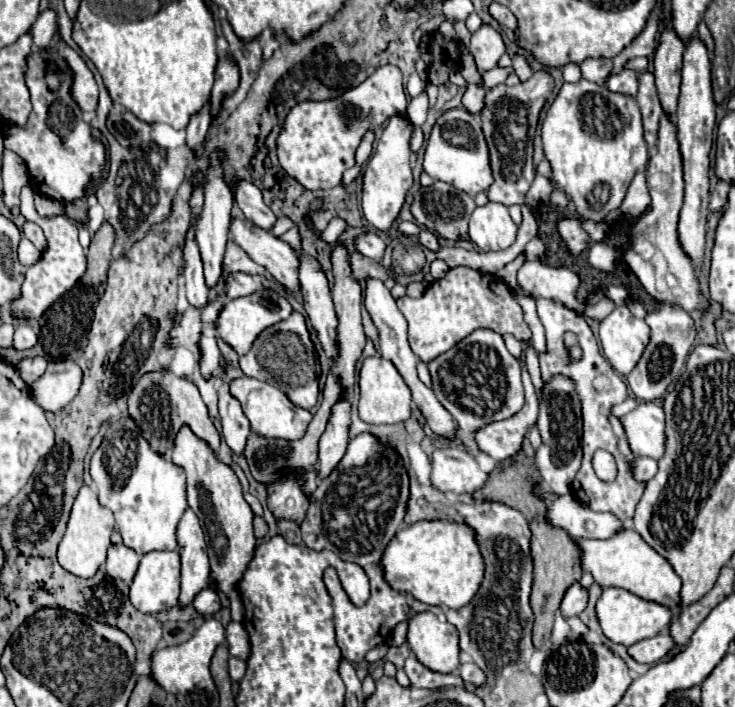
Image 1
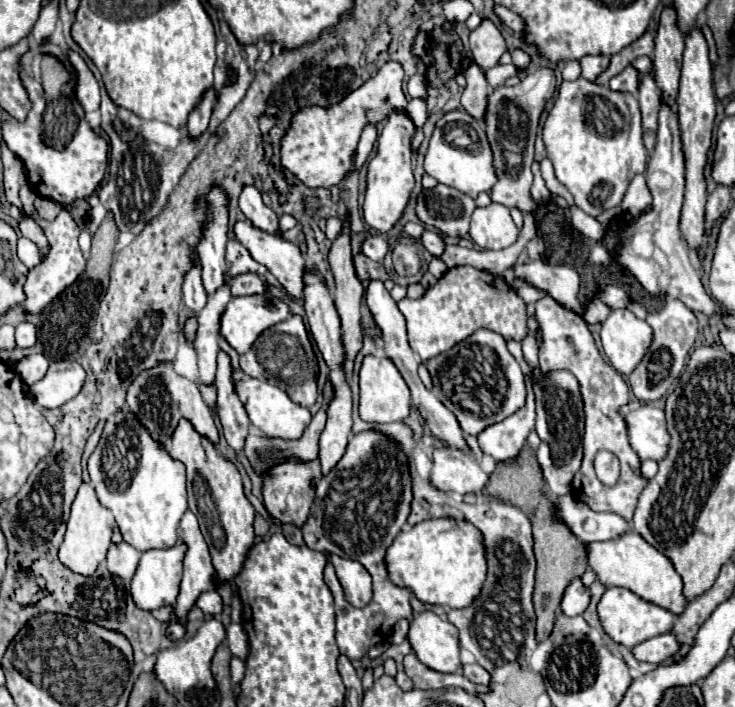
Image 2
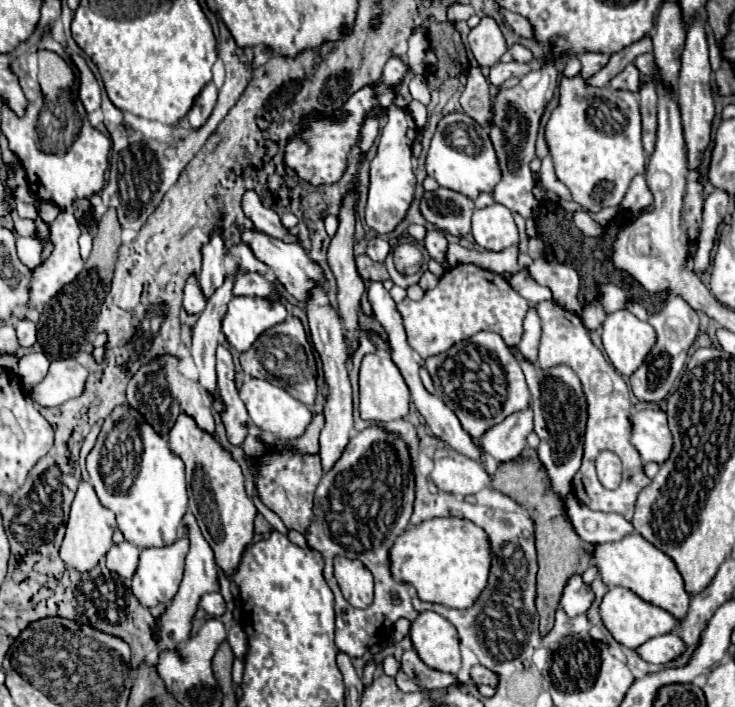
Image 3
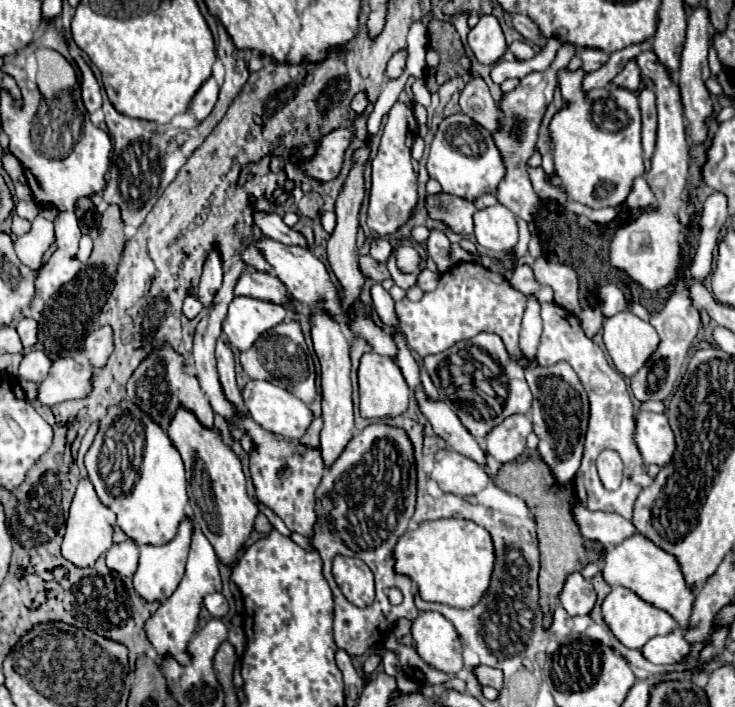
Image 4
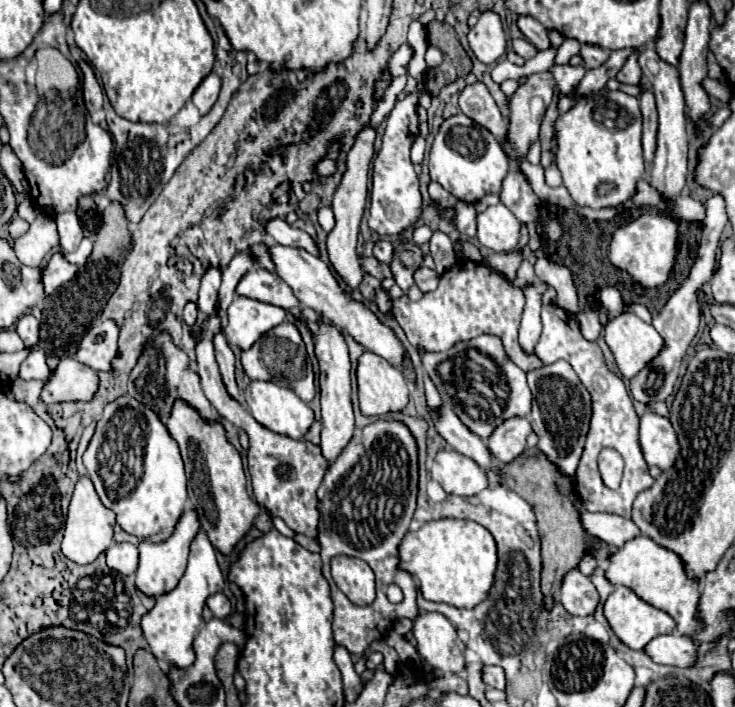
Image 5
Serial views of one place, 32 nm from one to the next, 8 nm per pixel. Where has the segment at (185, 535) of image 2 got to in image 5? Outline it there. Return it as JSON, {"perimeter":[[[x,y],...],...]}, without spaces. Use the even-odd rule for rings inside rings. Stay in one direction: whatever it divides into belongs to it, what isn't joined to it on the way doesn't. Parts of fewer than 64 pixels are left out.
{"perimeter":[[[200,530],[196,538],[190,544],[190,556],[188,556],[188,568],[180,580],[180,584],[168,594],[168,596],[158,596],[156,606],[148,616],[142,620],[144,628],[144,638],[148,640],[152,652],[160,662],[176,664],[178,668],[186,668],[194,662],[194,652],[192,652],[192,640],[202,624],[202,608],[206,604],[206,598],[210,594],[222,592],[224,588],[224,578],[216,560],[216,550],[210,544],[210,540],[204,536]]]}

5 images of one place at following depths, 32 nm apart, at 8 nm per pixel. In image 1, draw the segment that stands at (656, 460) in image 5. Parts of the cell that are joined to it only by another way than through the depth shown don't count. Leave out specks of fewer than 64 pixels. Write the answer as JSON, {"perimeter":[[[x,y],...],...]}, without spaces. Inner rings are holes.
{"perimeter":[[[654,402],[640,406],[620,418],[634,454],[660,458],[664,454],[664,410]]]}

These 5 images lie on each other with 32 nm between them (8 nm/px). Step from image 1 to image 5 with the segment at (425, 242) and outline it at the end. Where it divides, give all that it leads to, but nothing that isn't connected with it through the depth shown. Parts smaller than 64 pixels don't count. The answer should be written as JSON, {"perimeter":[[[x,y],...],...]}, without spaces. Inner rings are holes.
{"perimeter":[[[434,232],[430,242],[428,242],[428,248],[430,248],[430,256],[434,258],[436,262],[436,272],[442,276],[448,268],[452,268],[456,264],[456,258],[454,258],[454,246],[452,246],[452,240],[444,234],[444,232]]]}

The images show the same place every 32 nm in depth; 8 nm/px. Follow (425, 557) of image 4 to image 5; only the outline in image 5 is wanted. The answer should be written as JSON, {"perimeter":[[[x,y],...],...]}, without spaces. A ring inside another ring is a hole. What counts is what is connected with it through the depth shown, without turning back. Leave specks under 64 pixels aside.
{"perimeter":[[[442,518],[426,522],[420,530],[408,532],[402,538],[398,556],[400,570],[410,572],[420,582],[420,590],[426,600],[444,602],[456,608],[474,608],[480,604],[492,586],[496,570],[494,538],[484,526],[472,520]]]}

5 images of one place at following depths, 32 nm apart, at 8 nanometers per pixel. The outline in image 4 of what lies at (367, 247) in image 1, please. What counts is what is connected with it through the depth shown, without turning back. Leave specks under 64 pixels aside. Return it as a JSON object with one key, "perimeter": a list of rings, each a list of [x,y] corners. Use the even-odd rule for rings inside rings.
{"perimeter":[[[384,238],[372,240],[372,244],[370,244],[370,256],[372,256],[374,260],[378,260],[378,262],[386,262],[390,250],[392,250],[392,246],[390,246],[390,242],[384,240]]]}

